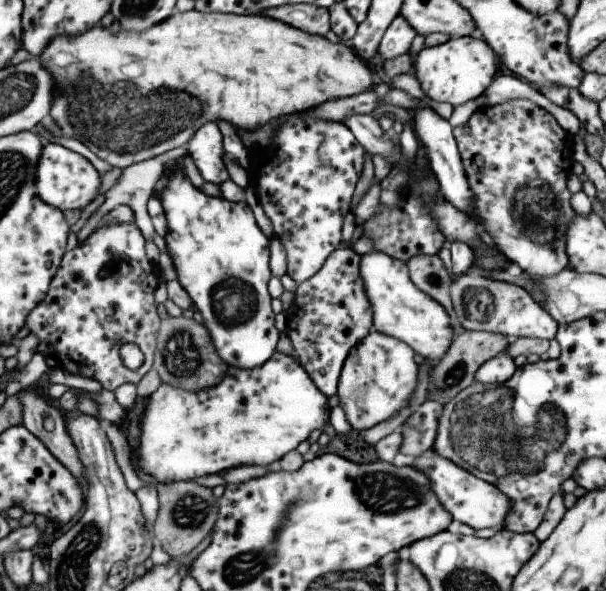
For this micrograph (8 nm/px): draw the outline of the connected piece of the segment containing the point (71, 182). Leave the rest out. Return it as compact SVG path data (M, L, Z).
M45 142L36 168L36 193L43 202L62 211L85 208L98 196L101 181L87 158L58 143Z

